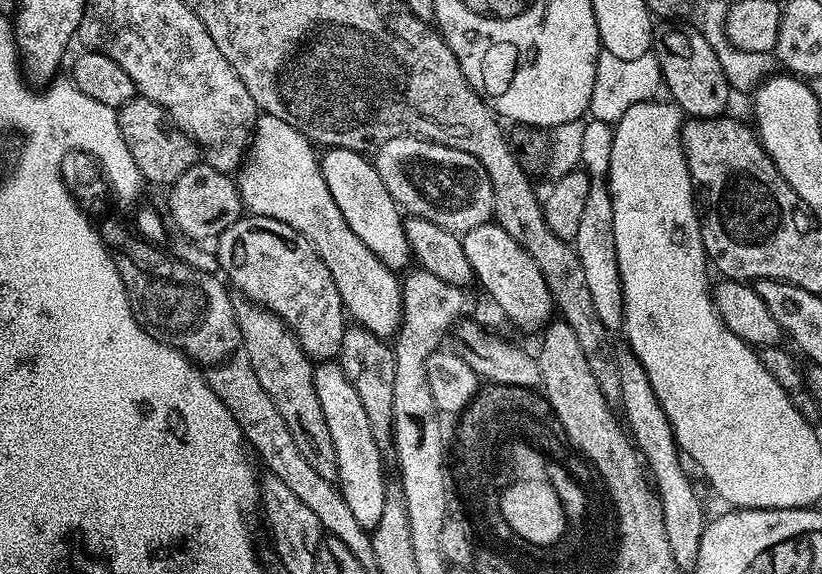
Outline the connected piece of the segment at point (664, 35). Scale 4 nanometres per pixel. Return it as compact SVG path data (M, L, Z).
M668 22L655 25L651 51L660 63L663 87L668 88L671 99L685 117L698 120L714 120L729 111L730 89L726 74L722 74L722 62L714 54L714 46L702 38L691 40L680 26Z

